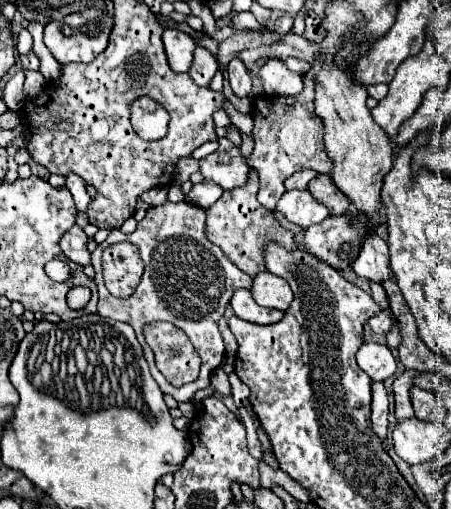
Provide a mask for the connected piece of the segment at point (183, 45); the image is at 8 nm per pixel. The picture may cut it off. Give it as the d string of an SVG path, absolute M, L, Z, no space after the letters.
M167 28L163 32L163 44L165 44L165 52L171 68L175 72L187 72L197 46L195 40L177 28Z

